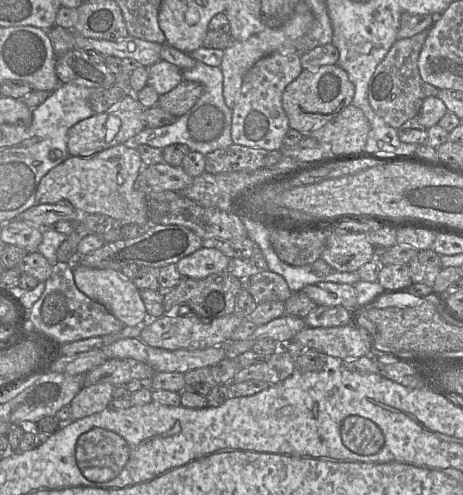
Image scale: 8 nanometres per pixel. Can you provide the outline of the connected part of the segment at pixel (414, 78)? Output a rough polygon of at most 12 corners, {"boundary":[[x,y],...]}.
{"boundary":[[429,29],[397,39],[368,85],[399,129],[425,98],[418,58]]}

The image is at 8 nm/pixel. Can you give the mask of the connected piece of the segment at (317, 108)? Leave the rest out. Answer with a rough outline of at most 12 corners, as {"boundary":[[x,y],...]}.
{"boundary":[[338,64],[303,69],[285,87],[289,127],[303,135],[351,104]]}

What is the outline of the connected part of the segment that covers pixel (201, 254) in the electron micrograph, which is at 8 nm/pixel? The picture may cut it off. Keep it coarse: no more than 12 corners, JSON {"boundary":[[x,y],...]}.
{"boundary":[[202,246],[175,265],[182,277],[226,271],[230,258]]}

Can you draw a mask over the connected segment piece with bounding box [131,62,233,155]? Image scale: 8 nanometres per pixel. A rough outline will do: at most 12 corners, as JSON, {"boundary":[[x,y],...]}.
{"boundary":[[220,67],[182,70],[204,92],[166,126],[144,128],[132,145],[185,144],[206,155],[233,144],[232,109]]}

